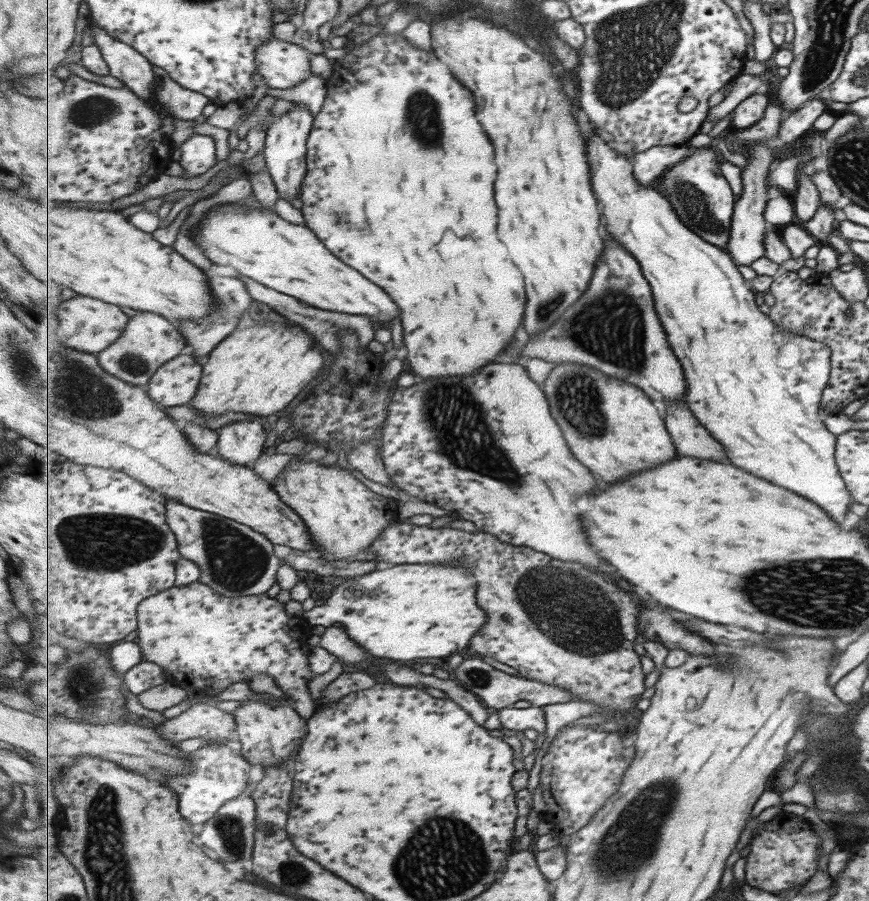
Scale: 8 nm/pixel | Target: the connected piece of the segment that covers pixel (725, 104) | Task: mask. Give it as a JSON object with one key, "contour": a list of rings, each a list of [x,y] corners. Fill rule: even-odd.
{"contour":[[[767,70],[758,76],[741,74],[736,81],[736,85],[732,88],[732,91],[727,94],[726,99],[717,106],[711,106],[707,119],[718,121],[720,118],[732,115],[744,100],[764,90],[769,76],[771,76],[771,74],[769,74]]]}

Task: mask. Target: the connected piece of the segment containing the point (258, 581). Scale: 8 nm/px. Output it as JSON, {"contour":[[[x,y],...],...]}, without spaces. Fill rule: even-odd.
{"contour":[[[168,499],[166,508],[169,526],[180,544],[180,553],[201,567],[202,577],[199,581],[213,588],[217,594],[223,594],[229,598],[261,595],[277,582],[278,570],[282,564],[281,560],[275,556],[275,544],[270,541],[270,538],[253,530],[250,526],[215,513],[196,510],[178,500]]]}

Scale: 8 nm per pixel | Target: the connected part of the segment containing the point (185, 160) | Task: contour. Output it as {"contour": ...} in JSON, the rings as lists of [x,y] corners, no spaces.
{"contour":[[[195,134],[183,144],[180,150],[179,161],[186,168],[185,178],[205,174],[218,162],[213,136]]]}

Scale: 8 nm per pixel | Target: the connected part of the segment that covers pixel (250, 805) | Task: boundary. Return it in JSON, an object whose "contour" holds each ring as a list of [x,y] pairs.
{"contour":[[[243,795],[223,805],[219,813],[209,823],[205,824],[197,837],[199,844],[205,844],[205,852],[217,854],[219,860],[235,862],[235,860],[251,860],[256,845],[257,810],[253,798]]]}

